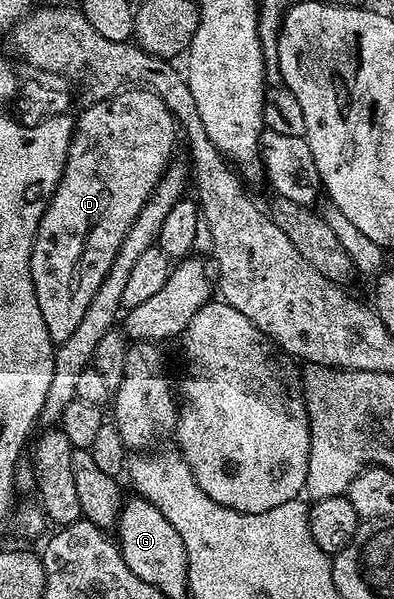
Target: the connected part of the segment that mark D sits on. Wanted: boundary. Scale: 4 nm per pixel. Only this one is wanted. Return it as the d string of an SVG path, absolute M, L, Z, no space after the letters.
M128 87L107 101L96 101L88 104L86 108L87 110L75 121L75 134L71 137L71 146L67 152L67 162L63 168L59 186L55 188L55 193L51 197L50 203L47 204L47 210L44 211L41 223L37 227L37 235L31 252L31 274L37 295L37 307L41 307L41 319L45 319L45 327L49 331L52 342L55 343L69 339L69 335L73 335L73 331L77 331L77 325L84 318L85 311L89 311L89 303L93 303L93 295L97 295L97 287L101 287L101 281L107 277L109 267L113 267L113 259L117 255L133 219L137 219L141 207L145 207L145 203L151 192L157 187L161 175L171 164L173 160L171 152L175 149L175 133L177 137L175 114L168 111L165 103L152 89Z

